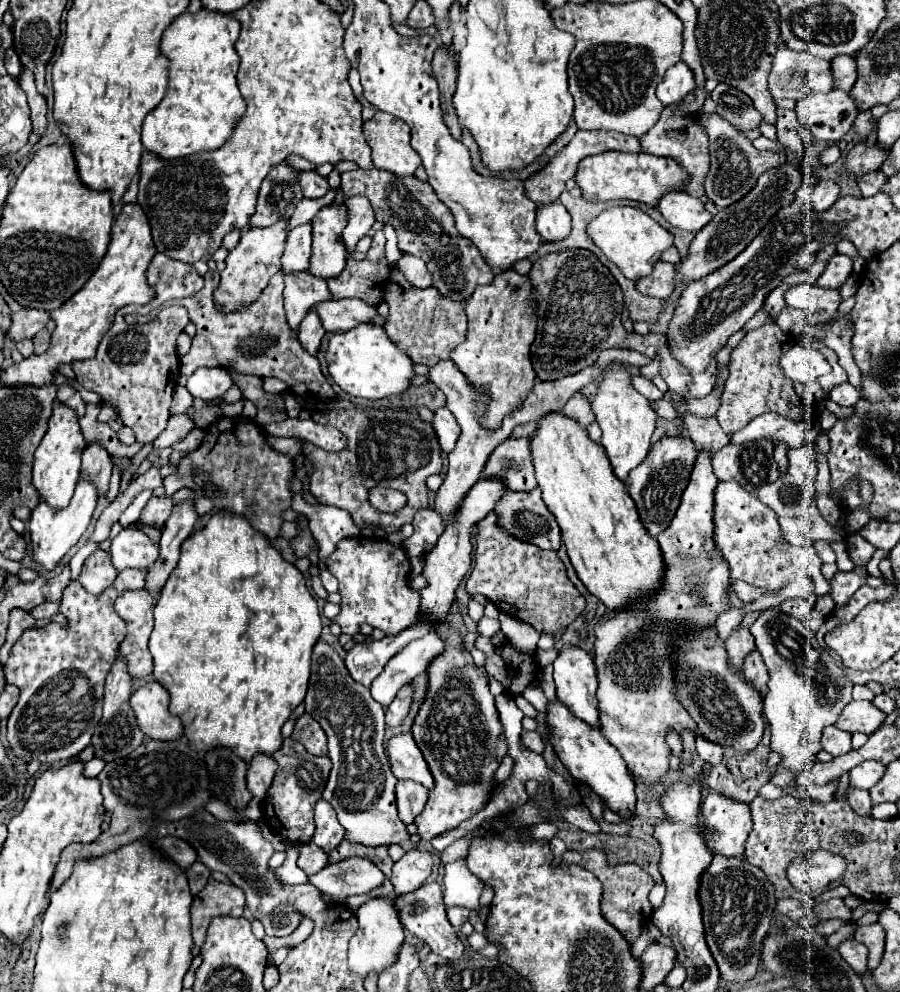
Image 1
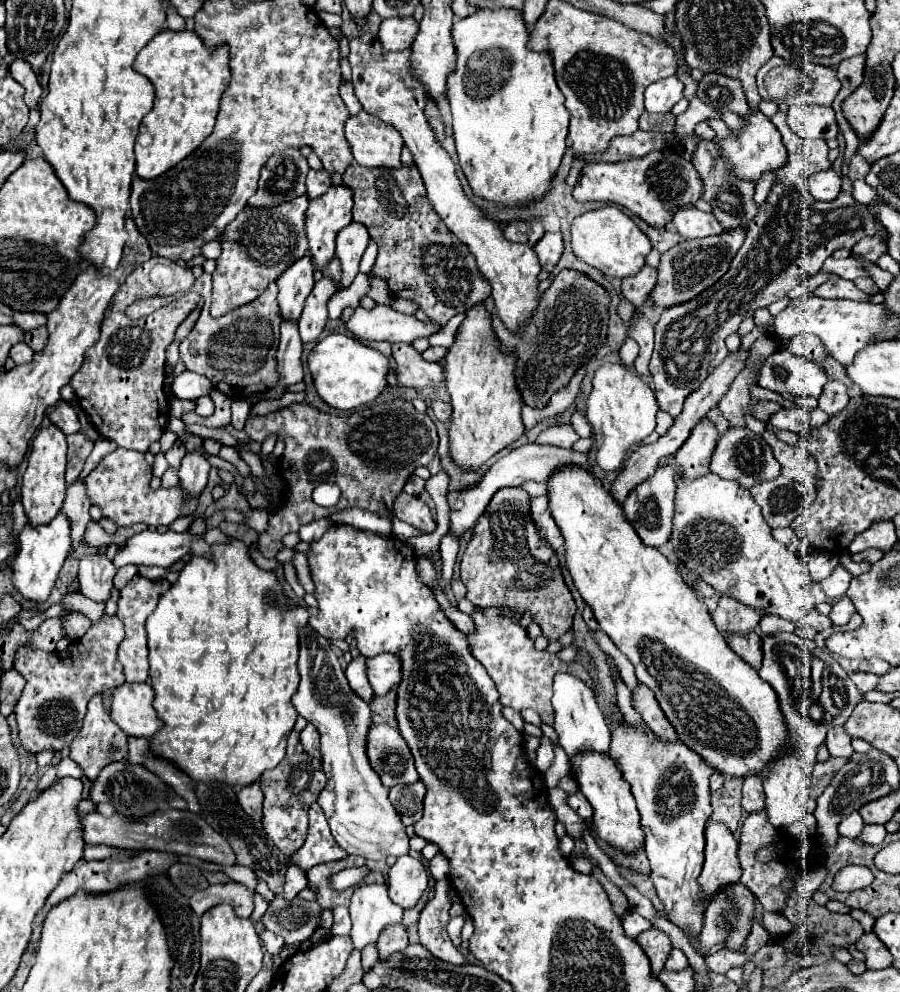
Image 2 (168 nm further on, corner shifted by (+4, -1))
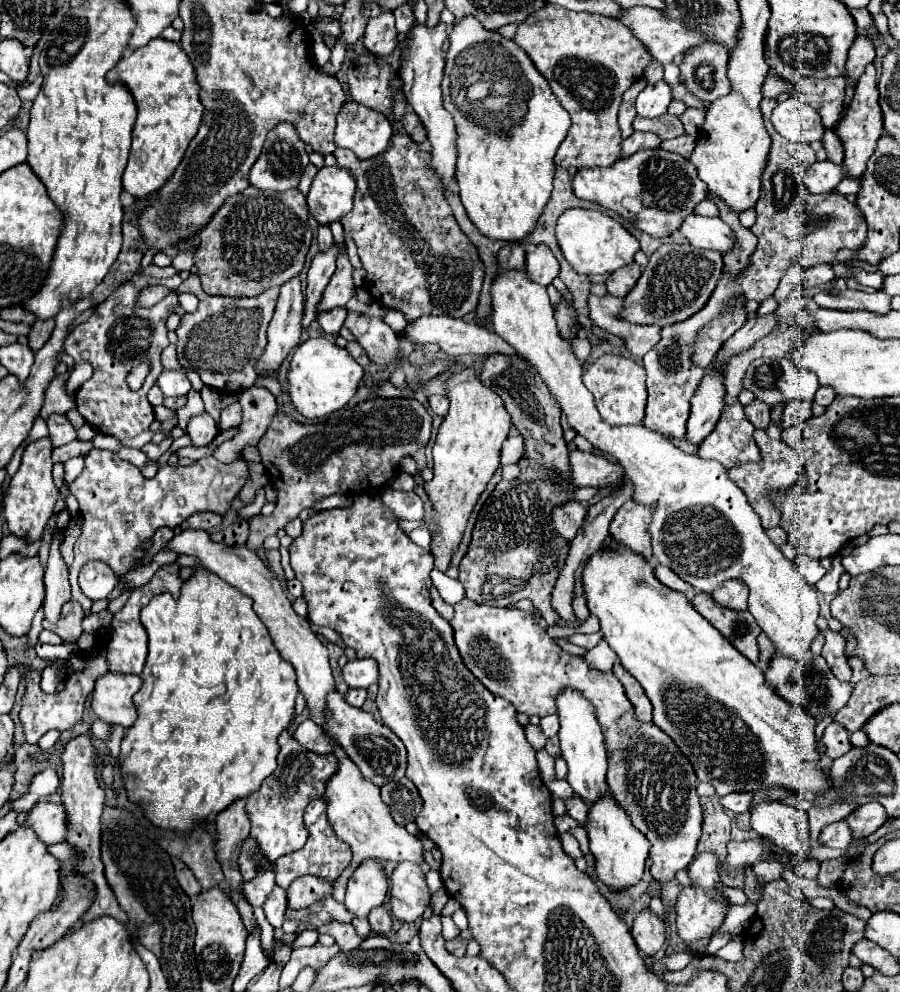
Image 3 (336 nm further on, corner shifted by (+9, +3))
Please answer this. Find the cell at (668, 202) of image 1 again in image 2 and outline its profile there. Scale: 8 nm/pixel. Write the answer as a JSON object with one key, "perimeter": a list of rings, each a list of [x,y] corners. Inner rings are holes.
{"perimeter":[[[697,207],[681,209],[679,213],[675,213],[673,229],[681,233],[685,239],[701,239],[723,233],[723,227],[713,213],[703,213]]]}

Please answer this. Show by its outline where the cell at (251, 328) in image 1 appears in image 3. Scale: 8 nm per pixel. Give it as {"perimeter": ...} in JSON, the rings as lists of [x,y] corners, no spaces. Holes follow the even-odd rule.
{"perimeter":[[[192,273],[178,287],[180,293],[194,293],[200,299],[198,311],[186,313],[176,329],[178,335],[178,361],[186,369],[196,369],[204,385],[218,389],[222,393],[240,393],[254,385],[256,381],[256,357],[264,351],[266,329],[274,313],[278,299],[278,287],[266,289],[256,297],[212,297],[206,295],[200,277]]]}

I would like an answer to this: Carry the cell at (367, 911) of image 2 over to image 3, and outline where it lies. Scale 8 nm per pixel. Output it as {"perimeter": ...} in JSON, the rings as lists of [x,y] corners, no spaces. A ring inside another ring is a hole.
{"perimeter":[[[366,859],[348,879],[346,887],[346,909],[354,917],[368,917],[368,913],[384,905],[388,893],[388,877],[380,861]]]}

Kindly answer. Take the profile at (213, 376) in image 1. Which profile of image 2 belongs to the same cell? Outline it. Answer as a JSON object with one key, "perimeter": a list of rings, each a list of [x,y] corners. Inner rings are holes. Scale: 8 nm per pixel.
{"perimeter":[[[183,371],[181,375],[177,375],[173,379],[173,385],[171,385],[171,391],[175,393],[177,399],[191,399],[191,401],[207,395],[211,389],[213,389],[213,385],[209,383],[209,379],[197,375],[193,371]]]}

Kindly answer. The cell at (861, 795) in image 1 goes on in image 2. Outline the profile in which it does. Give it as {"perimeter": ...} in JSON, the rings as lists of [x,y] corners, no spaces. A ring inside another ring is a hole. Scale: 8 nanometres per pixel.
{"perimeter":[[[853,813],[853,815],[849,815],[845,821],[841,821],[841,825],[839,825],[839,835],[841,837],[857,837],[859,833],[861,833],[861,829],[865,827],[865,823],[861,821],[861,815],[859,813]]]}

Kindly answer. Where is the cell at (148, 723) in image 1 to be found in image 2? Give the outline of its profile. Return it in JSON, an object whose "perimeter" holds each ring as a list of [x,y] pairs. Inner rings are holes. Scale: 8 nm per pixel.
{"perimeter":[[[123,683],[113,691],[111,719],[133,737],[153,737],[161,727],[153,709],[153,689],[149,683]]]}

